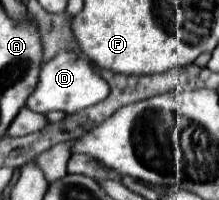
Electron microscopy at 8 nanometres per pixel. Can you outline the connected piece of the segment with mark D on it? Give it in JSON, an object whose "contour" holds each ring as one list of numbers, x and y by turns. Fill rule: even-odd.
{"contour":[[59,51,53,59,41,65,39,81,35,91,27,99,27,107,37,113,49,113,49,111,65,111,65,113,77,113,81,109,87,109,99,101,103,101,109,95,109,87,103,81,103,77,91,67,91,63,85,57,79,57,73,51]]}

